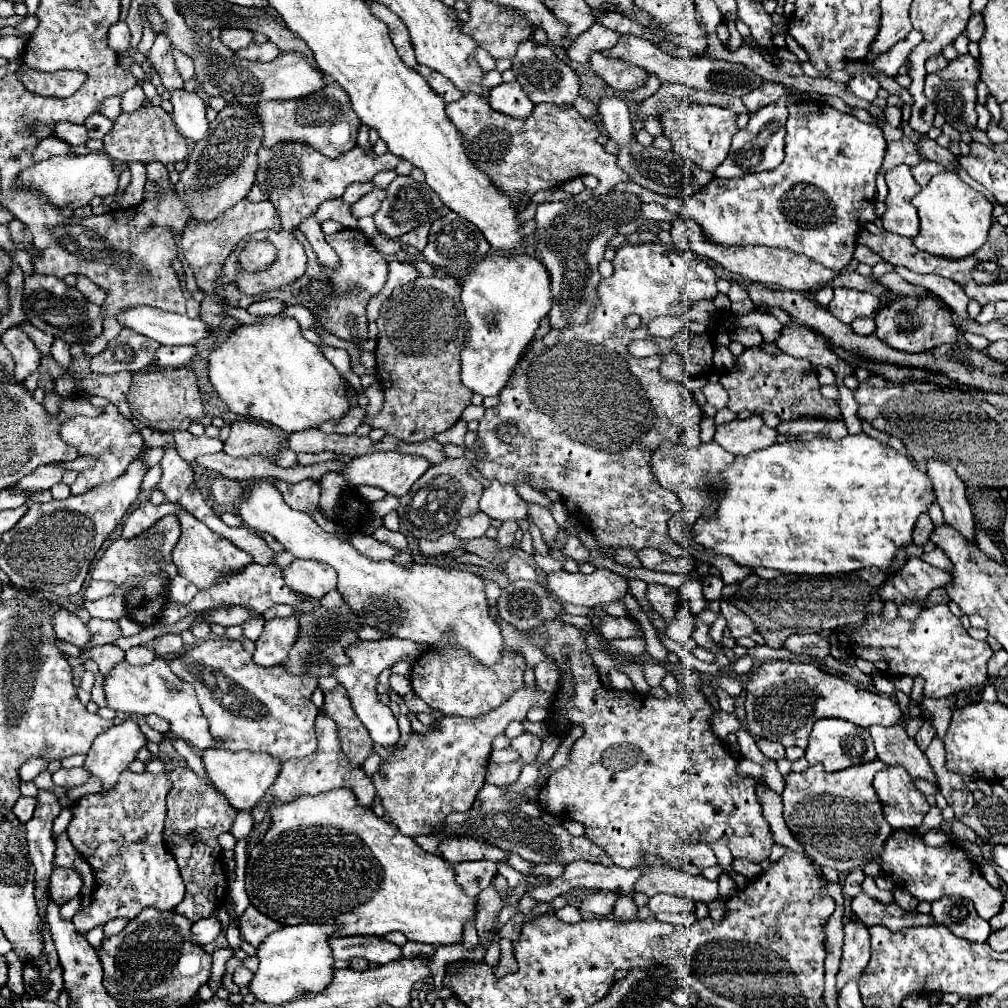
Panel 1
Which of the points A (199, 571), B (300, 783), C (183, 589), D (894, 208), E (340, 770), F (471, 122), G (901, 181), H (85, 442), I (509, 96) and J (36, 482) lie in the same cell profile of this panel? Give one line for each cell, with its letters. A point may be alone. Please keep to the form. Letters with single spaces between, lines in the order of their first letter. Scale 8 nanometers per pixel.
A
B E
C
D G
F
H
I
J

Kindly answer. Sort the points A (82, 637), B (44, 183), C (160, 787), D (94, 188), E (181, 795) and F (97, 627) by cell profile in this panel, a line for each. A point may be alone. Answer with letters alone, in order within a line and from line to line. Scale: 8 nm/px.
A
B D
C
E
F

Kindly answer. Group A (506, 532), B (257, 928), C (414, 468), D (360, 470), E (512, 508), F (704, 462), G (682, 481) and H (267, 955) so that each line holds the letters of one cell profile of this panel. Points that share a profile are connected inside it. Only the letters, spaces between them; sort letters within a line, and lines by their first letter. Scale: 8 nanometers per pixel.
A
B
C D
E
F G
H

